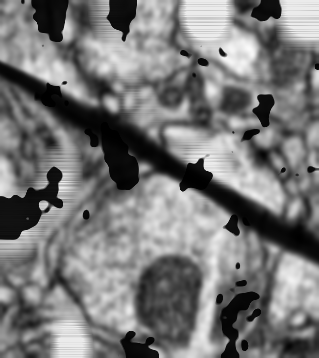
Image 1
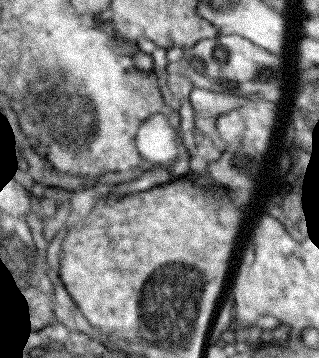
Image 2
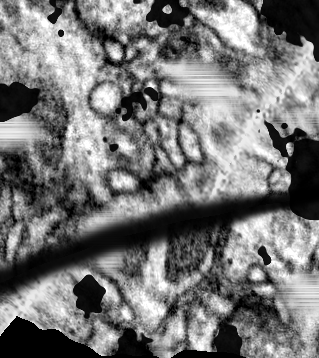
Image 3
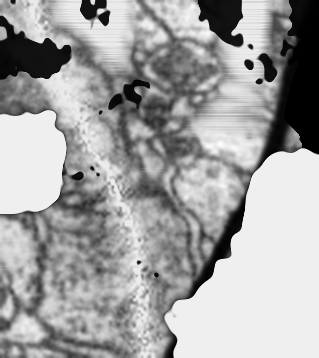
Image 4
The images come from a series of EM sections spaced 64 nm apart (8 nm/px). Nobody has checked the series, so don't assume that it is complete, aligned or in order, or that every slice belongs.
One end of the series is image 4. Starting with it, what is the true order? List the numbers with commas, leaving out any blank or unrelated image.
4, 2, 1, 3

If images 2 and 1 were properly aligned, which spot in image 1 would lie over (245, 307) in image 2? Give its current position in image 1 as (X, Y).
(277, 304)

